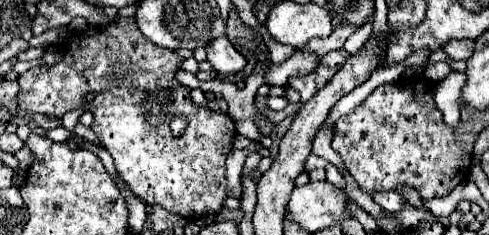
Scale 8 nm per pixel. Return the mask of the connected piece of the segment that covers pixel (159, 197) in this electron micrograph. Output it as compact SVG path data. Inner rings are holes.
M128 17L128 19L118 19L116 25L108 25L108 27L88 27L86 33L74 33L66 45L64 45L64 57L60 63L56 65L50 65L50 67L34 67L34 69L28 69L24 75L18 77L18 85L20 85L20 91L18 91L18 107L22 111L28 111L28 115L46 115L46 117L56 117L60 119L64 113L72 111L72 109L78 109L84 105L84 97L88 93L94 93L96 99L92 105L88 105L86 109L90 109L94 113L94 123L92 123L92 131L96 133L96 137L100 139L102 147L112 155L114 159L114 165L116 165L116 171L118 175L130 185L130 189L144 201L144 203L150 203L150 205L162 205L164 209L168 209L170 213L176 213L184 219L200 219L204 215L210 215L210 213L220 213L222 205L224 205L224 199L226 199L226 157L228 153L232 151L232 141L234 141L234 135L236 135L236 129L234 129L234 121L228 117L228 115L220 115L216 111L210 111L206 107L200 107L196 105L192 99L190 99L190 89L188 87L182 87L176 79L174 79L174 73L180 69L180 57L174 53L174 51L164 51L164 47L156 47L152 45L148 39L144 39L144 35L138 31L136 27L136 19L134 17ZM176 115L184 115L188 119L188 129L182 137L172 137L170 133L170 121L172 117Z

